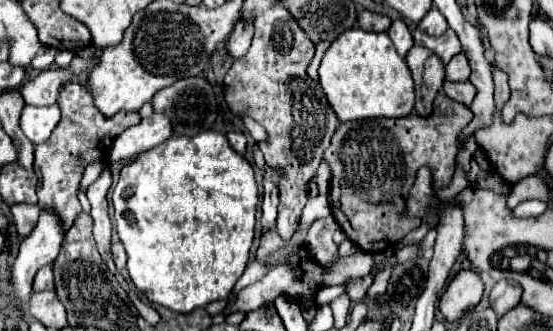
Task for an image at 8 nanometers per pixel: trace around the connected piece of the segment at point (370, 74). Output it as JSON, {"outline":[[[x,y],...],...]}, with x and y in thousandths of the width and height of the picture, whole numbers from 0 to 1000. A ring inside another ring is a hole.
{"outline":[[[635,85],[613,103],[580,181],[577,248],[602,338],[613,356],[613,375],[653,356],[725,356],[725,350],[740,350],[750,320],[750,266],[747,266],[743,218],[732,181],[714,157],[711,127],[696,97],[682,103],[682,97],[660,97],[653,85]]]}

